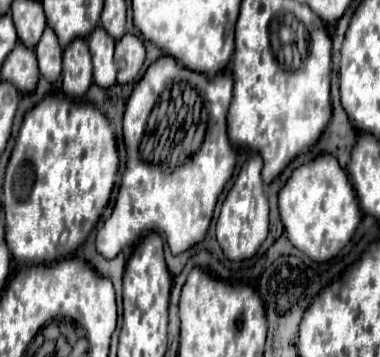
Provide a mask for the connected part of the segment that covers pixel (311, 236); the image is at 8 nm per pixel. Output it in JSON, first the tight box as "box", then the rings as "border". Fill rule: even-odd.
{"box":[278,153,362,263],"border":[[[328,153],[318,155],[294,169],[278,193],[278,207],[290,243],[318,263],[328,261],[340,253],[340,249],[352,239],[362,217],[348,175],[336,157]]]}

